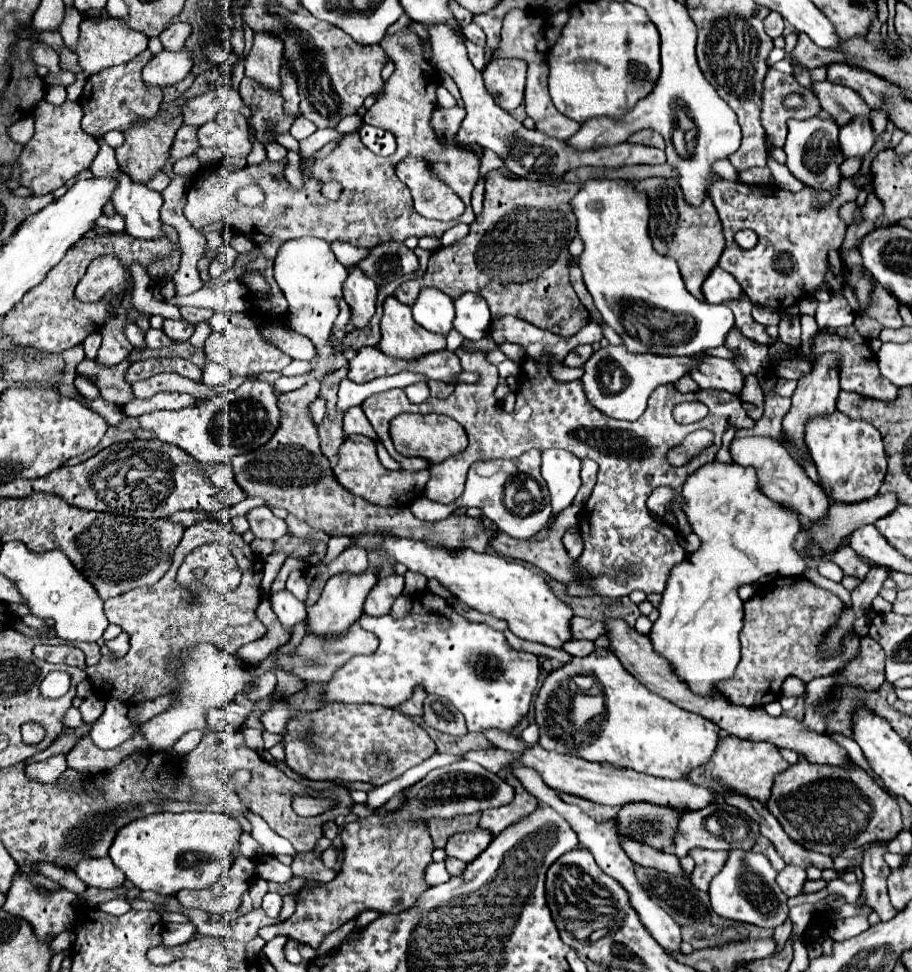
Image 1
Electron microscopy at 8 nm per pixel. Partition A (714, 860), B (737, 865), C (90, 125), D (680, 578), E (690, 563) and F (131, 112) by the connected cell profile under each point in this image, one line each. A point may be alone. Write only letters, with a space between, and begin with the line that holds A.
A
B
C F
D E

